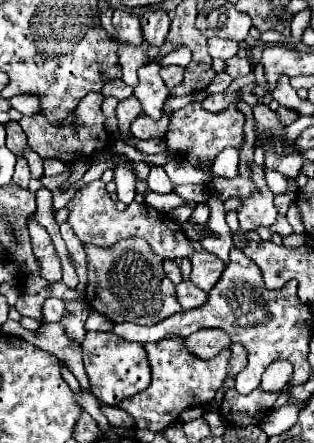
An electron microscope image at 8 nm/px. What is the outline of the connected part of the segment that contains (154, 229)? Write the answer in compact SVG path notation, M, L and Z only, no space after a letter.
M101 179L85 185L77 191L77 195L69 203L69 223L75 231L75 235L83 243L93 243L99 247L115 245L121 239L129 237L141 237L145 239L153 251L163 259L175 259L175 257L189 257L193 253L183 229L179 223L175 223L167 213L159 213L151 205L145 203L131 203L125 209L117 209L115 201L111 199L109 191L105 189L105 183Z

